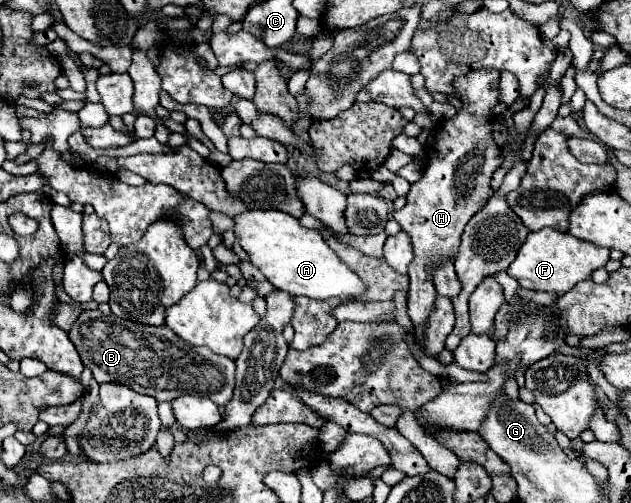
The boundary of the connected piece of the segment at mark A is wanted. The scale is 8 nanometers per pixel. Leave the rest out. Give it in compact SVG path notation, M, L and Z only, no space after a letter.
M252 209L234 217L234 221L234 233L242 249L250 255L250 263L254 263L276 289L320 301L356 301L368 289L368 285L330 249L326 239L318 231L302 227L296 217L282 211Z

